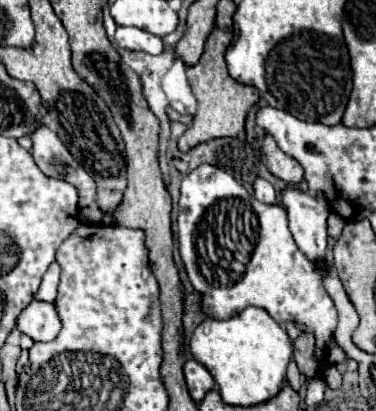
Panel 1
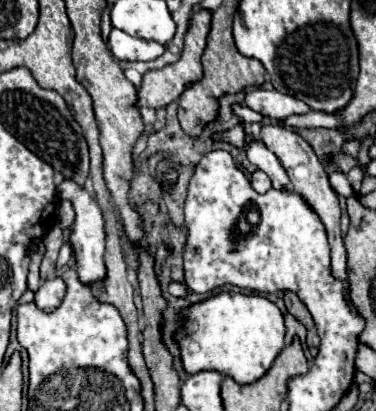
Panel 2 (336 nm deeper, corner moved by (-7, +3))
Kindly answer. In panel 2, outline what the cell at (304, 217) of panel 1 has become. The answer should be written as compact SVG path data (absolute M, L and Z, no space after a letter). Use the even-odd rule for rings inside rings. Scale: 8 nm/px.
M250 142L246 156L252 164L256 164L256 168L260 168L262 172L268 174L268 178L272 180L274 188L282 188L282 186L290 186L288 174L282 168L280 160L276 158L274 152L270 152L262 142Z

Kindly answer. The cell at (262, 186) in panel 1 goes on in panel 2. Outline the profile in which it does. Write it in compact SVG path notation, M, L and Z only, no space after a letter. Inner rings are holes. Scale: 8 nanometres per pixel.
M256 170L256 172L252 174L252 186L254 186L254 190L260 192L260 194L264 194L264 192L268 192L268 190L272 188L268 176L266 176L262 170Z

